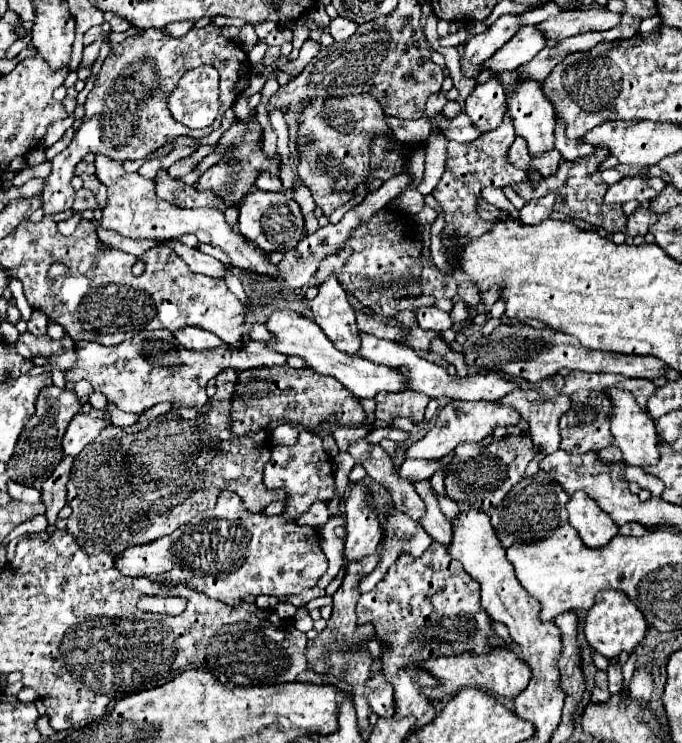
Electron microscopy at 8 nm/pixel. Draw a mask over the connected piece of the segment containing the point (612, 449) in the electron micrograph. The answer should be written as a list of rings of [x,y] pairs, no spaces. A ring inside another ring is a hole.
[[[611,445],[609,447],[606,447],[604,449],[601,449],[596,452],[598,455],[598,459],[604,463],[612,463],[612,462],[622,462],[625,463],[625,461],[622,458],[622,453],[618,447],[615,445]]]

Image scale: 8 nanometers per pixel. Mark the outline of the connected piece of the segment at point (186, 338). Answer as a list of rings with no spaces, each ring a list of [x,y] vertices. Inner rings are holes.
[[[185,327],[173,335],[179,345],[183,345],[185,349],[193,349],[193,351],[203,351],[203,349],[213,349],[213,347],[225,345],[221,339],[217,339],[217,335],[213,335],[205,329],[197,329],[197,327]]]

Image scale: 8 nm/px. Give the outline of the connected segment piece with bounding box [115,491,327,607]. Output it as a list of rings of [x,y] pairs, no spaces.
[[[223,491],[213,509],[195,515],[171,535],[129,547],[115,559],[123,575],[169,585],[183,581],[187,587],[231,607],[239,605],[247,595],[297,595],[307,587],[315,587],[327,571],[327,559],[313,527],[285,523],[283,515],[249,513],[231,491]]]

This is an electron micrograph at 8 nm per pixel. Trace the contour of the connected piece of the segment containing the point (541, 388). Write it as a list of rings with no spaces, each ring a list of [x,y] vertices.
[[[557,373],[557,375],[541,381],[539,385],[533,385],[527,391],[517,389],[517,391],[509,393],[505,399],[499,399],[499,403],[505,403],[505,405],[515,407],[517,411],[521,411],[521,415],[529,423],[531,439],[537,447],[541,447],[541,453],[553,453],[553,451],[559,449],[559,419],[565,411],[571,409],[571,399],[561,393],[563,383],[565,383],[565,379]]]

